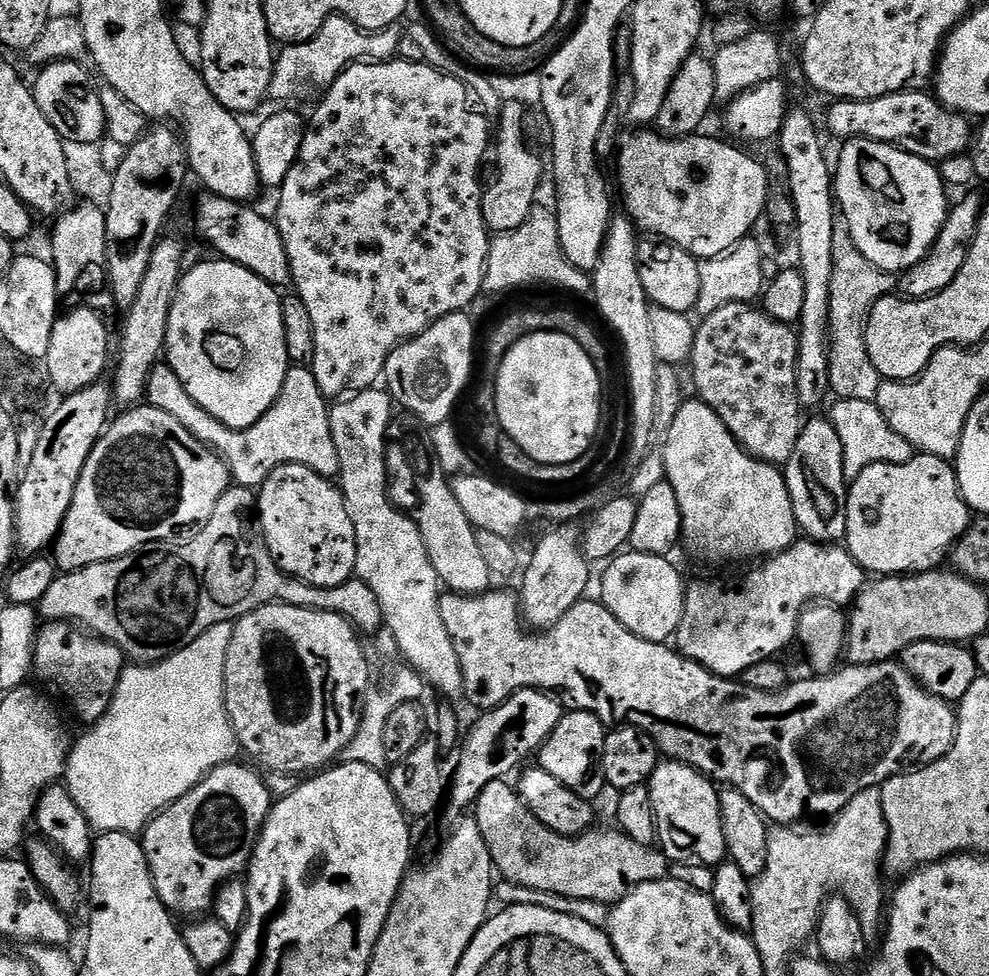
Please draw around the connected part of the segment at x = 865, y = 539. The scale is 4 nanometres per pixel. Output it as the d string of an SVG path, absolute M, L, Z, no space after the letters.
M916 454L905 464L866 466L866 470L851 481L846 502L844 540L849 554L864 567L865 573L880 578L911 576L939 569L943 565L940 563L949 559L952 549L964 537L964 531L973 519L973 511L960 493L955 467L943 456Z

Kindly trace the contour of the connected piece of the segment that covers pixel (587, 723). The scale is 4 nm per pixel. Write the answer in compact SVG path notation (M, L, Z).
M579 710L565 711L564 716L554 726L554 734L545 742L538 753L538 764L558 782L562 782L571 792L576 792L584 800L595 801L600 791L605 791L604 771L602 770L602 750L606 725L592 712Z

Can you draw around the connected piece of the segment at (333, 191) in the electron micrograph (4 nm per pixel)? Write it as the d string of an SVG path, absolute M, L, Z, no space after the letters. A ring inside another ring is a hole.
M393 58L391 60L382 60L379 62L357 62L351 64L349 68L345 68L340 73L332 85L323 93L324 101L316 108L316 113L313 114L312 120L307 121L304 129L304 141L300 147L300 156L294 162L294 166L290 170L290 174L286 174L286 182L278 190L280 196L280 205L276 208L274 219L276 221L276 228L282 234L282 242L286 246L286 254L290 258L290 270L292 271L291 283L296 284L294 288L295 295L302 298L302 302L306 302L306 310L310 310L310 319L314 321L314 362L310 366L314 378L318 382L318 386L324 391L325 397L328 398L344 398L349 394L357 392L366 392L370 388L377 387L378 381L384 375L384 367L390 358L390 354L396 349L399 344L405 344L406 341L415 338L419 332L424 332L434 322L438 322L442 317L448 316L451 312L463 312L476 300L476 295L481 295L481 288L483 286L483 272L486 270L487 252L490 241L490 233L486 222L482 218L482 202L480 197L482 195L482 183L480 184L480 167L484 164L484 155L489 155L490 152L490 132L488 136L488 121L489 117L485 115L479 107L474 106L474 97L469 91L467 85L458 77L451 76L448 73L440 72L436 68L421 62L419 59L415 60L400 60L401 58Z

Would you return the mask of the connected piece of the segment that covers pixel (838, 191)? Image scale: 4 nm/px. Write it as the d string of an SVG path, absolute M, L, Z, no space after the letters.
M850 140L841 148L844 149L840 152L840 161L834 164L834 195L839 211L848 223L848 232L854 245L875 266L895 274L922 262L922 258L926 258L934 246L950 207L939 167L933 161L918 158L892 144L873 140Z

